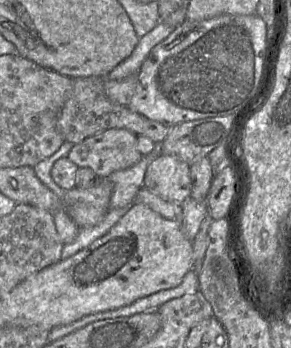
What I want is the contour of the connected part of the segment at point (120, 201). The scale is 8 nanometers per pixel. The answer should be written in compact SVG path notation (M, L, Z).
M151 152L144 155L134 166L112 173L108 179L113 183L110 209L131 207L138 191L144 186L144 177L148 165L154 157Z

